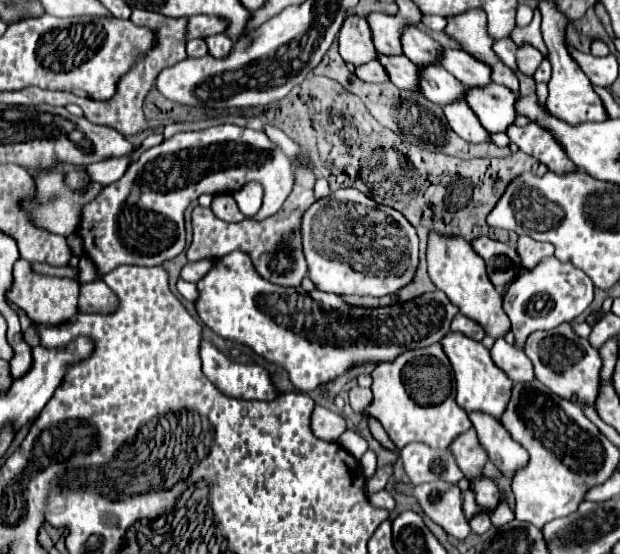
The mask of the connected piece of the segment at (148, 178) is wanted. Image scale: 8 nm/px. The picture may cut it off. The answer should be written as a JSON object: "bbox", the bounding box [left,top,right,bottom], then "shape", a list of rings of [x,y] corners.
{"bbox":[78,125,294,275],"shape":[[[218,125],[204,131],[176,133],[172,139],[162,141],[160,145],[142,153],[142,157],[126,169],[122,179],[112,185],[106,185],[102,193],[84,207],[78,225],[78,235],[84,241],[86,255],[94,261],[100,275],[110,273],[120,265],[162,265],[164,261],[176,257],[186,245],[184,209],[194,199],[198,199],[202,193],[214,191],[234,193],[250,181],[260,183],[264,188],[264,210],[258,211],[252,217],[258,221],[276,213],[294,187],[294,173],[288,155],[274,141],[270,141],[264,131],[254,131],[236,125]]]}

